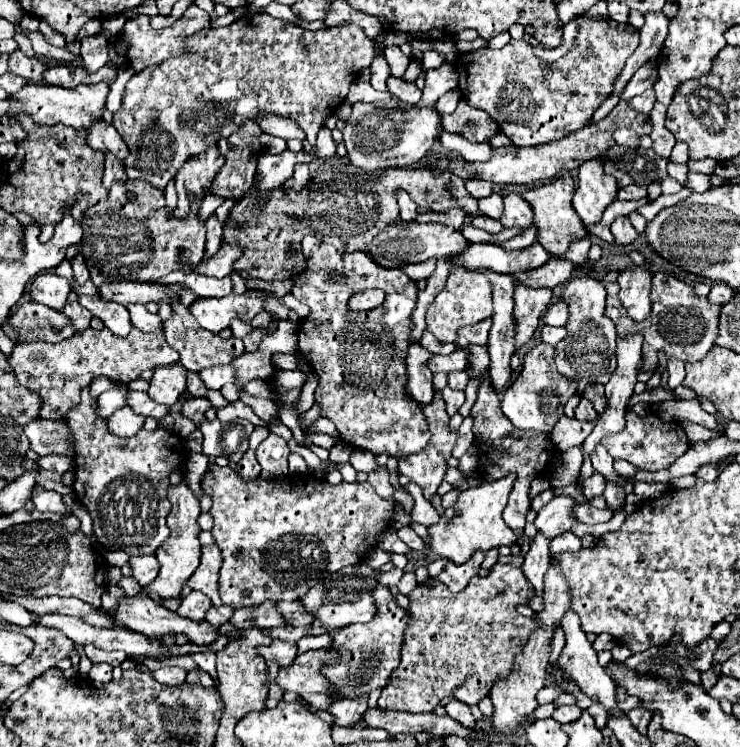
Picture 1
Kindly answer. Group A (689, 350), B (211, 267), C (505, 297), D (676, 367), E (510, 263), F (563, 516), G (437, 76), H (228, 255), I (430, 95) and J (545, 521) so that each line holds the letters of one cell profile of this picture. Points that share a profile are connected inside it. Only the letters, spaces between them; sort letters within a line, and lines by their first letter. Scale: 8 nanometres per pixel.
A
B H
C
D
E
F J
G I

